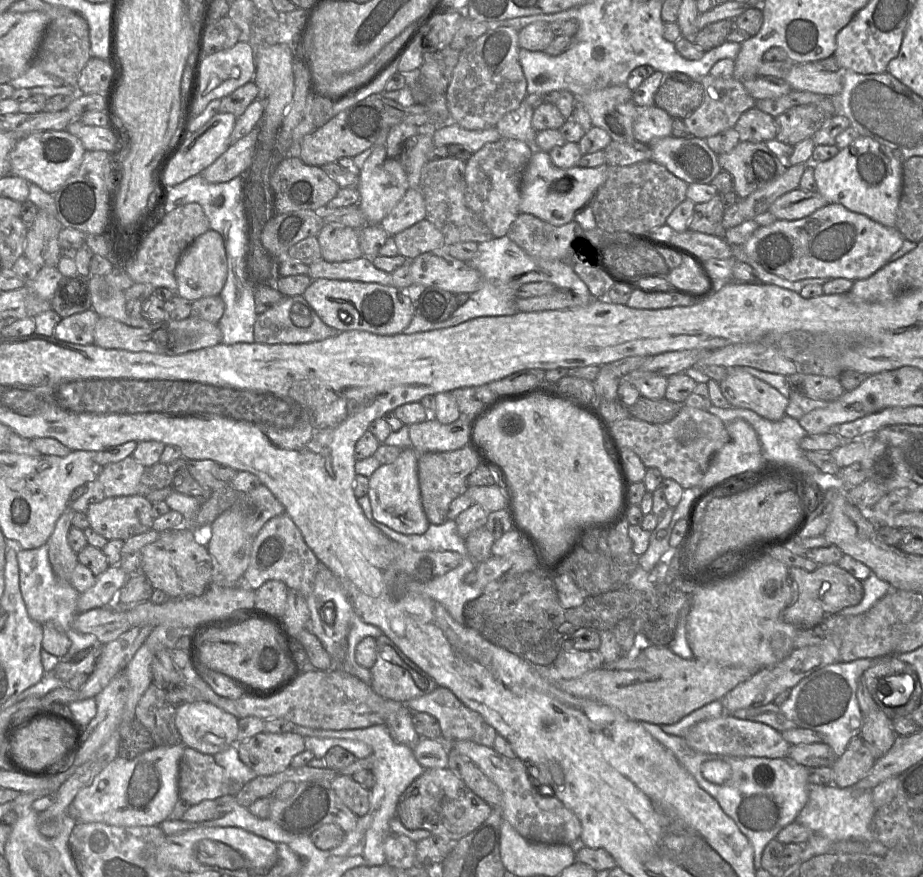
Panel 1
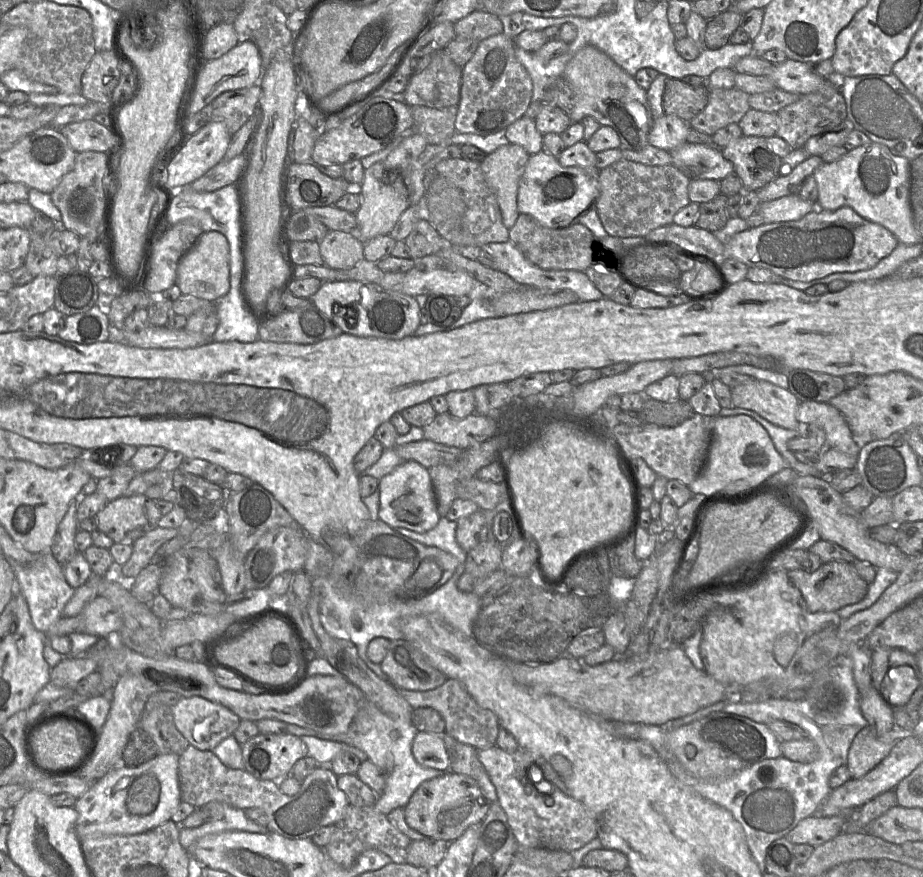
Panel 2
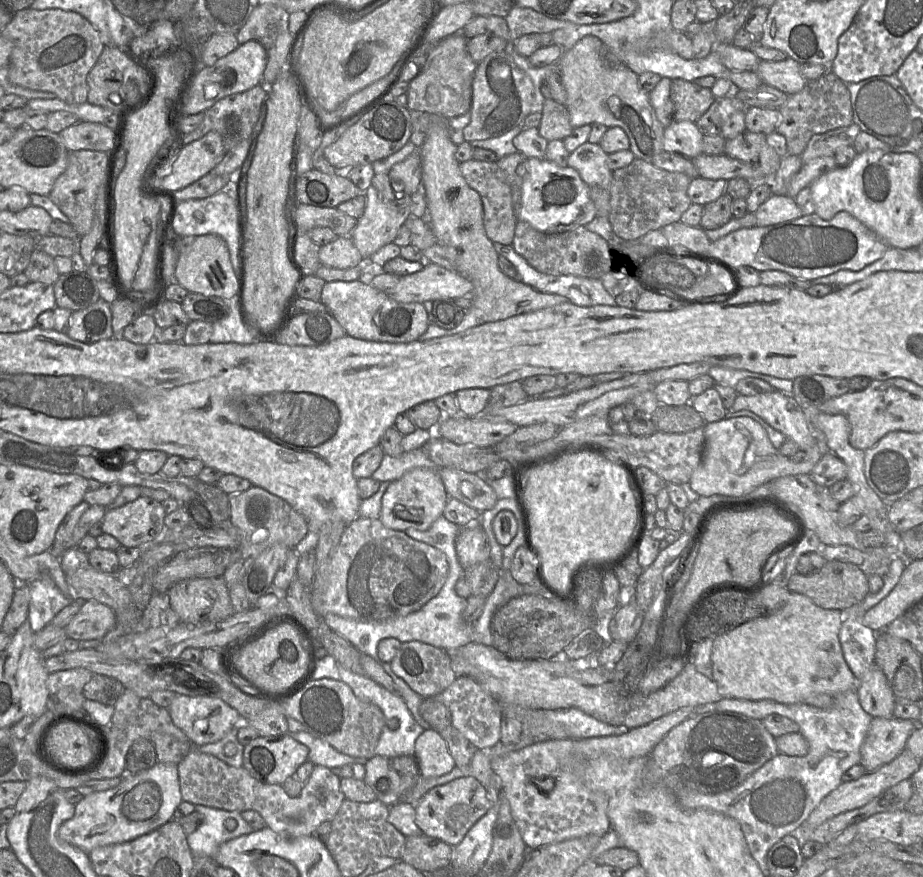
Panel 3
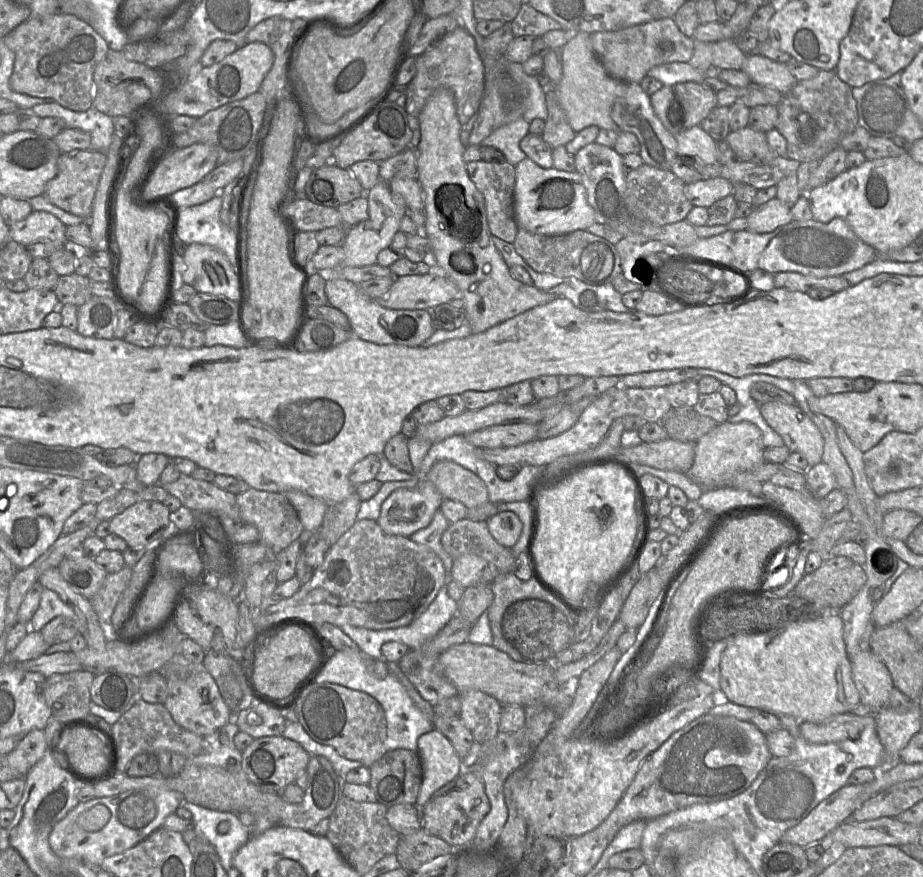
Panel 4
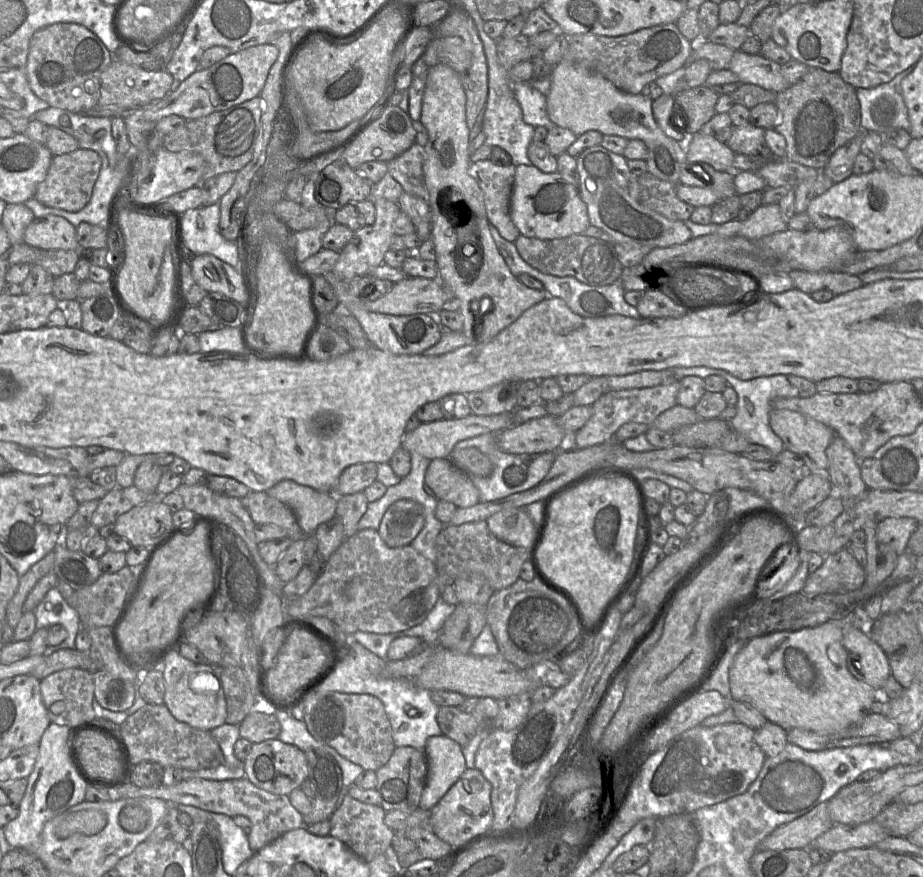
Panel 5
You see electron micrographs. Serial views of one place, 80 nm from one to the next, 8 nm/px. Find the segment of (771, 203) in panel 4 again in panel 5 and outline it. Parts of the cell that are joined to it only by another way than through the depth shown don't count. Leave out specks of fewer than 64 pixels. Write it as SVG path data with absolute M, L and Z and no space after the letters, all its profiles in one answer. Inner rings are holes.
M778 204L761 205L742 222L737 235L750 240L758 240L787 228L788 223L783 220Z

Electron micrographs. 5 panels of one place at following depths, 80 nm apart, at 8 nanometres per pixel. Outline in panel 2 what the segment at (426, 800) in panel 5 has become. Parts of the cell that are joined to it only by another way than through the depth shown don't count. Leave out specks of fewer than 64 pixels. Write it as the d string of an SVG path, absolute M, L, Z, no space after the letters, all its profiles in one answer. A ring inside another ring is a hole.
M418 732L412 742L412 753L422 766L450 771L450 760L443 735Z

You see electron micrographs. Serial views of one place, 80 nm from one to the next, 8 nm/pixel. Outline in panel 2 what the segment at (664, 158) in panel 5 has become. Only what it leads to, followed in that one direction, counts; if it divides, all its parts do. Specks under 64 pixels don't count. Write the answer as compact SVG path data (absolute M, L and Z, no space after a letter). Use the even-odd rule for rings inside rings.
M592 45L581 48L567 63L563 79L573 92L573 107L569 114L572 122L581 122L588 116L602 126L613 128L619 135L620 149L637 151L650 145L648 135L654 117L650 111L646 90L604 52Z

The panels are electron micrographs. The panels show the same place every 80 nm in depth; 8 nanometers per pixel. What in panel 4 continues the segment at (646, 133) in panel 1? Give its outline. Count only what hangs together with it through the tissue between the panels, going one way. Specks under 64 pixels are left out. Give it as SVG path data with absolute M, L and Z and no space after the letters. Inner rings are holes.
M699 125L676 135L677 155L689 157L702 164L717 164L717 142Z

